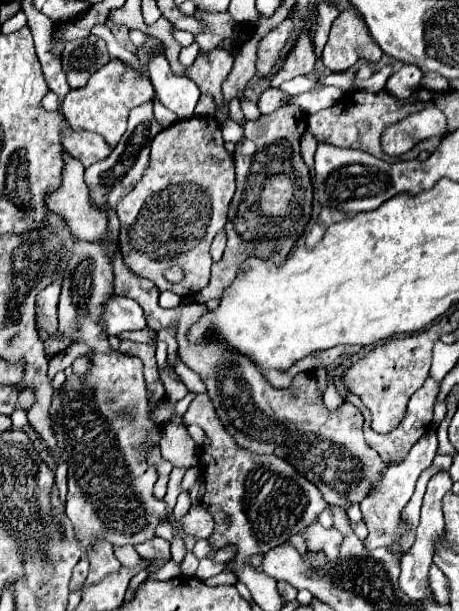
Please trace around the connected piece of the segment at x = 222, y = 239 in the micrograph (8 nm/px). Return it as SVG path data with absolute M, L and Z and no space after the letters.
M221 230L221 232L215 236L213 246L211 246L211 256L213 256L215 262L221 260L221 254L223 254L223 250L225 250L225 242L227 242L227 234L225 234L225 230Z

